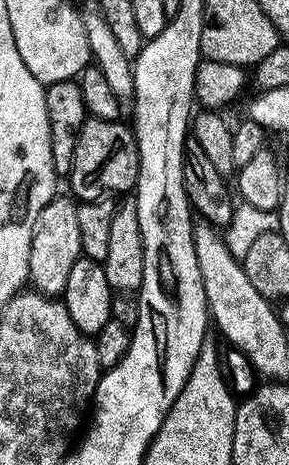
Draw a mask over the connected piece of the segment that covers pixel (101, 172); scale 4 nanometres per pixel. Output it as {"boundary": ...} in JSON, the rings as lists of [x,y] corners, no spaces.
{"boundary":[[[86,118],[77,137],[75,156],[69,182],[70,194],[76,200],[99,199],[102,195],[114,196],[115,191],[134,192],[135,182],[139,176],[139,154],[134,130],[126,122],[114,119],[101,121]]]}

